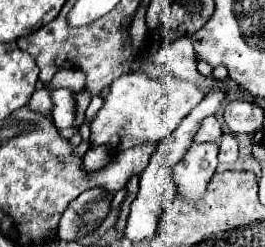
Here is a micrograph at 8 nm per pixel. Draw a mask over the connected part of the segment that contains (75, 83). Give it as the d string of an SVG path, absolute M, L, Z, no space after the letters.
M60 70L60 72L56 72L56 76L52 78L50 84L70 88L72 92L80 92L80 90L84 90L84 78L86 78L86 74L82 70Z

